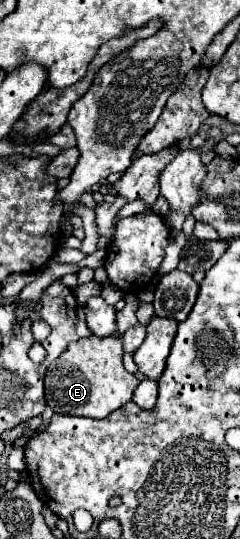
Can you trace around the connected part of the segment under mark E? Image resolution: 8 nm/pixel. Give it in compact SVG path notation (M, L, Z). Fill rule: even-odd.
M96 337L78 339L48 367L46 373L46 403L54 413L80 415L80 417L106 417L132 399L136 385L140 383L122 365L122 337Z

